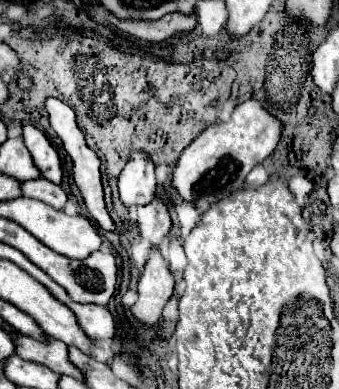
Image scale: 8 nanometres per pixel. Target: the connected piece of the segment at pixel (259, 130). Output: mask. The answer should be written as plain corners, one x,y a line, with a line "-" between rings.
257,100
241,102
227,122
205,128
181,154
173,172
173,188
181,200
195,204
199,198
213,198
213,202
231,196
245,184
245,176
263,162
277,146
281,136
281,122
275,120

